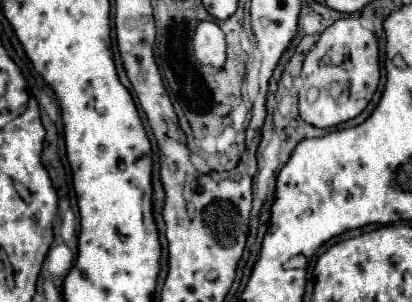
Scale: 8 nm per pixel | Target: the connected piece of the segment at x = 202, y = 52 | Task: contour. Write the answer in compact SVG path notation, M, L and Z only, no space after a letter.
M213 21L199 23L195 37L193 37L195 57L203 65L211 65L215 69L221 69L225 65L225 35Z

